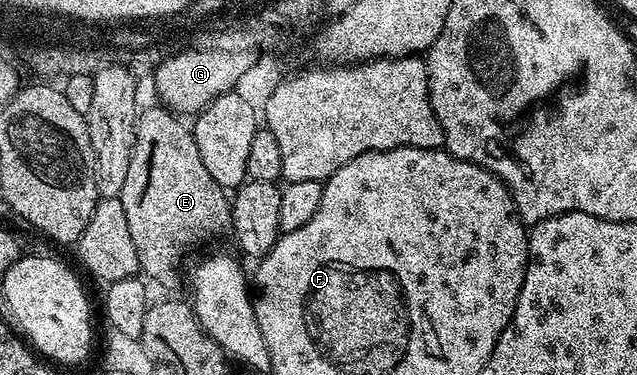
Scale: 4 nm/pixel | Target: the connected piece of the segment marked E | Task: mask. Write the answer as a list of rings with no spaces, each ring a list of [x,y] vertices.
[[[157,106],[150,110],[142,109],[138,113],[135,144],[131,148],[131,165],[127,168],[120,200],[123,213],[127,216],[131,241],[135,243],[135,256],[139,256],[140,273],[146,279],[154,278],[161,286],[173,286],[177,282],[181,257],[191,253],[200,242],[215,237],[224,226],[226,229],[230,225],[231,198],[219,184],[215,184],[215,180],[211,180],[207,168],[203,168],[203,160],[199,160],[199,148],[195,148],[192,129],[188,125],[184,126],[181,123],[184,121],[176,113]]]

